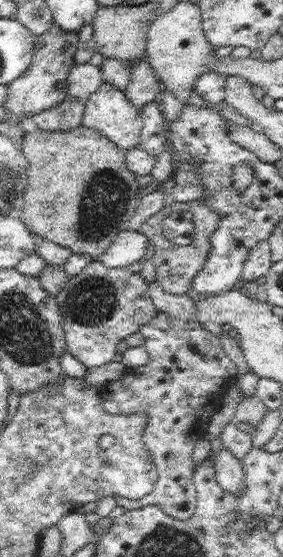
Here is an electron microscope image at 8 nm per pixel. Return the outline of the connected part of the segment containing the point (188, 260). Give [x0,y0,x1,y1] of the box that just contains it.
[140,199,220,294]

